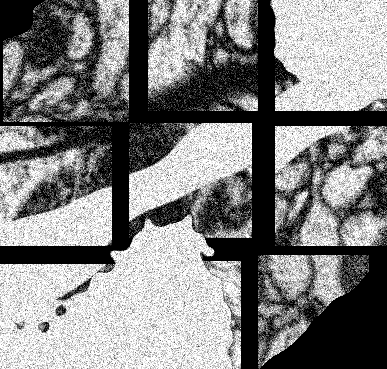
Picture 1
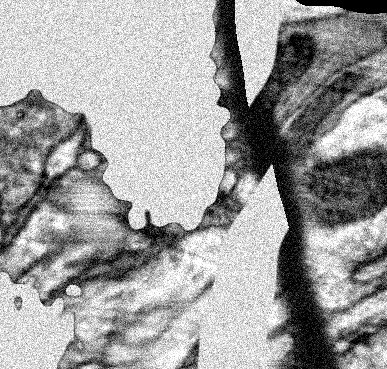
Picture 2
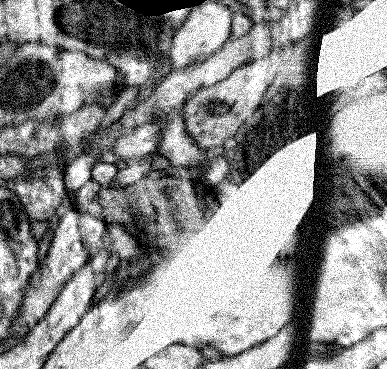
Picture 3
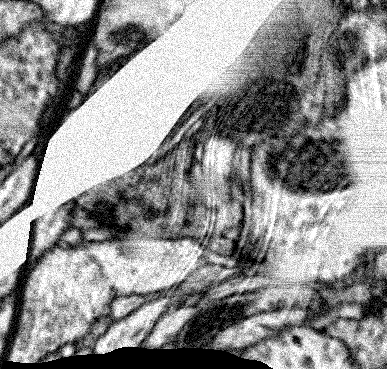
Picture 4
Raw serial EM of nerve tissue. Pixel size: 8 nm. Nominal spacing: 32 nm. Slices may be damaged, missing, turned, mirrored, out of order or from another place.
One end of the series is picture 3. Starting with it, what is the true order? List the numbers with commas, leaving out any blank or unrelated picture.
3, 2, 1, 4

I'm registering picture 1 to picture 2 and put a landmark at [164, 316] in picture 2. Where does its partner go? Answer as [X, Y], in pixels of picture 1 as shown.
[160, 17]

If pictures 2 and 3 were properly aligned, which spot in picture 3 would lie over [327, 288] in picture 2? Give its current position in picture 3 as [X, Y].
[366, 304]

